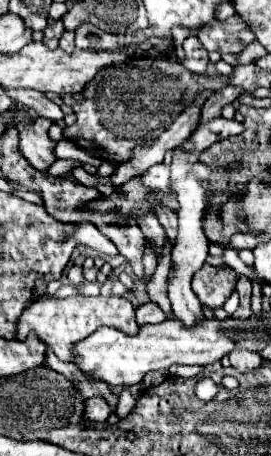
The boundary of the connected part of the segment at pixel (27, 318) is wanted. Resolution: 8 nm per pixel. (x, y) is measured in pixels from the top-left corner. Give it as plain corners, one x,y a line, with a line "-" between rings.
74,296
74,298
64,298
64,300
40,298
30,308
26,308
22,316
18,318
18,340
24,340
30,332
36,332
42,338
42,342
56,352
60,360
74,362
76,360
76,352
72,352
74,344
88,338
100,326
112,326
128,336
134,336
138,332
138,324
134,318
132,302
122,296
110,296
110,298

